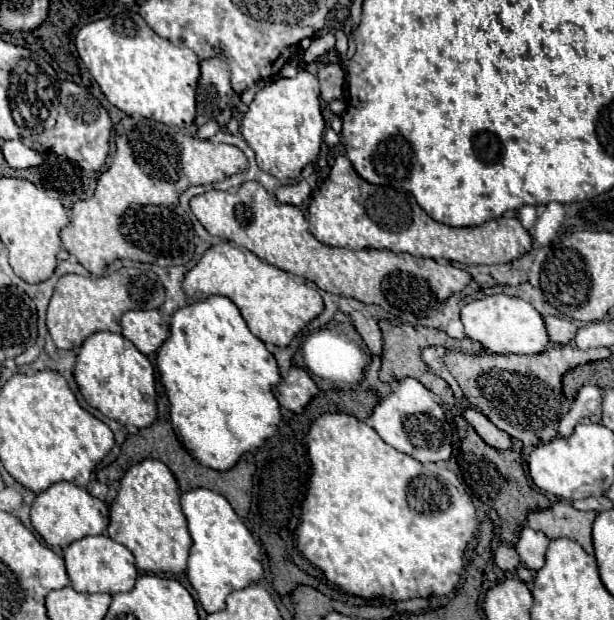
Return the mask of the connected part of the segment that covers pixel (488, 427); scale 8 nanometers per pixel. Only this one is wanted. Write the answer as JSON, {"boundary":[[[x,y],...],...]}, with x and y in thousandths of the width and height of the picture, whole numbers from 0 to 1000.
{"boundary":[[[759,660],[756,676],[775,692],[775,698],[805,724],[824,727],[834,724],[834,705],[827,698],[818,698],[795,673],[788,673],[782,663],[775,660]]]}

